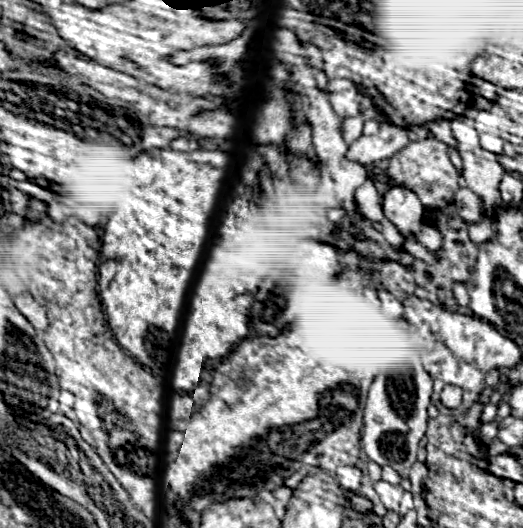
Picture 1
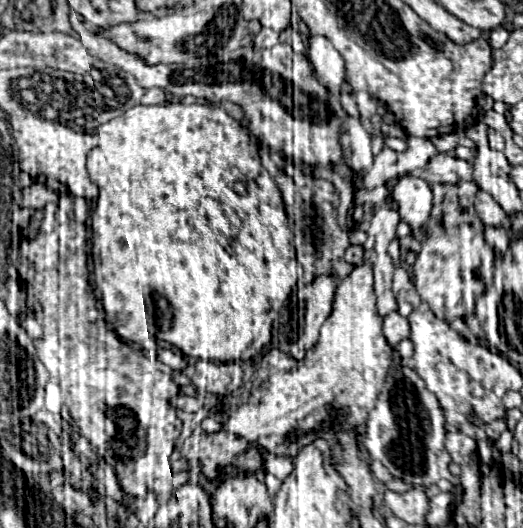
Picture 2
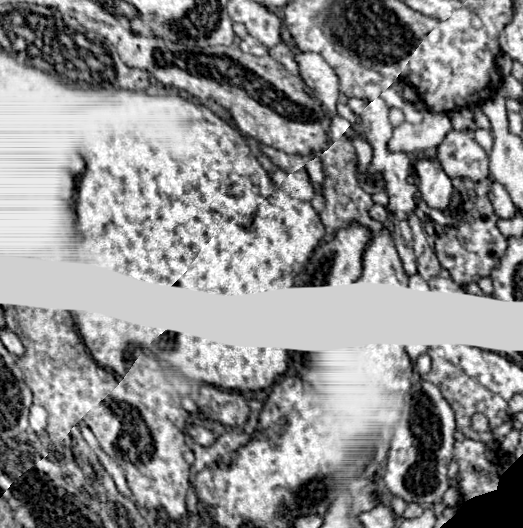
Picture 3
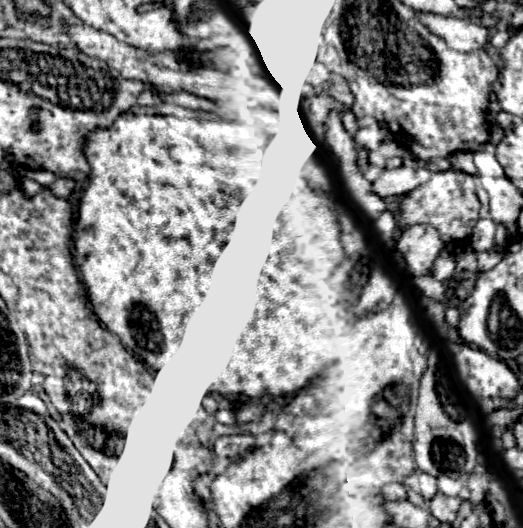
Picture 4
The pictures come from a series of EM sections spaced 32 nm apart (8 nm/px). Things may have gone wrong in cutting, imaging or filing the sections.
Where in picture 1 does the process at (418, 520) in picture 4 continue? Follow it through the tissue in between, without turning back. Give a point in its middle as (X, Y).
(357, 500)

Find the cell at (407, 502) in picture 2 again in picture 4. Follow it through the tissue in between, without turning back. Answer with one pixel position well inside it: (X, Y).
(447, 508)

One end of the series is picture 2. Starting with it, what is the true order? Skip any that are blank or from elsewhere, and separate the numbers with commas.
2, 3, 1, 4

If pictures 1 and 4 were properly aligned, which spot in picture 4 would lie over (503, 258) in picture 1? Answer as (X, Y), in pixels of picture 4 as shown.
(506, 285)

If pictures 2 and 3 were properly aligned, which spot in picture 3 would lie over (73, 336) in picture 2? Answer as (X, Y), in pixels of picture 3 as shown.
(56, 359)

